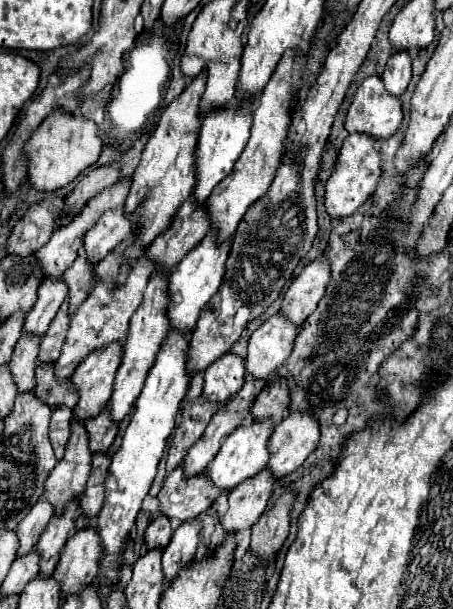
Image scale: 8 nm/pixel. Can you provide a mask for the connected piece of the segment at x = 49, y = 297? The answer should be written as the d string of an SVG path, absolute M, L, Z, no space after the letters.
M62 277L58 281L46 281L46 285L40 285L38 301L34 303L24 321L24 331L44 335L64 299L66 299L66 283L62 281Z

